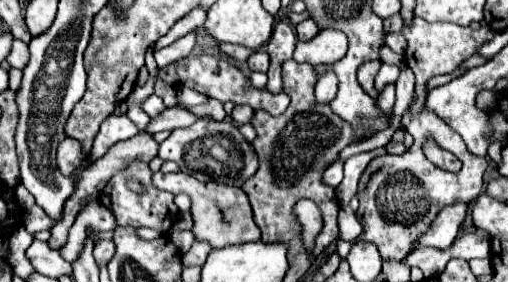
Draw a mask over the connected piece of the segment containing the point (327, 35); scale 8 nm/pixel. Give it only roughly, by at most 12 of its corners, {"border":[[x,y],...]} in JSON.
{"border":[[319,31],[297,43],[297,63],[333,65],[347,53],[341,31]]}

